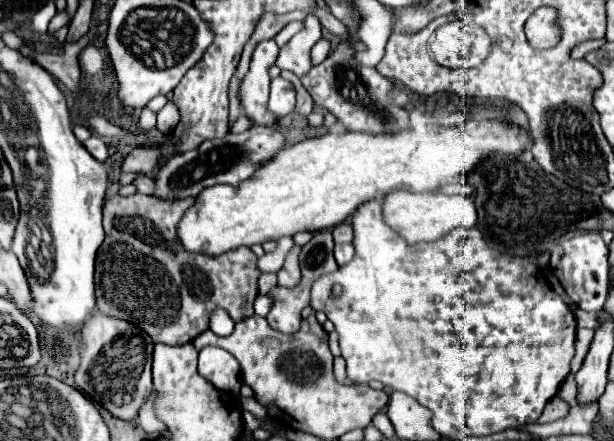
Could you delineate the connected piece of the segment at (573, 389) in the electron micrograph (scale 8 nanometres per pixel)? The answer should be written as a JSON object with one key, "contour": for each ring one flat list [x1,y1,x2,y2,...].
{"contour":[[570,373,568,377,566,377,566,381,562,383,562,387,560,387,560,397,566,401,566,403,570,403,572,407,574,405,578,405,578,399,576,399,576,393,578,393,578,387,576,387,576,379,574,379,574,373]]}

